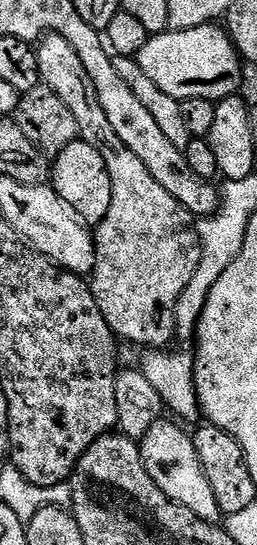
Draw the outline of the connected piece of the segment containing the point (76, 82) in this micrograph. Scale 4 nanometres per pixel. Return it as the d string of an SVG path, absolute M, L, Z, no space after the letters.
M49 34L39 43L36 55L41 83L48 86L50 92L55 92L66 108L70 108L74 120L78 120L80 138L98 148L102 160L106 160L106 172L110 172L110 212L106 212L94 230L96 263L90 275L94 300L117 339L124 341L125 338L139 348L163 350L171 347L176 336L176 305L180 293L186 284L190 284L190 276L198 272L200 263L200 232L194 225L194 215L182 208L182 204L178 204L178 200L174 200L174 196L170 196L170 192L166 192L166 188L146 172L146 164L142 164L142 160L138 160L138 156L134 156L134 152L130 152L130 148L126 148L114 133L110 120L106 120L106 112L102 112L102 104L98 104L94 80L90 80L90 72L82 68L78 52L70 48L70 40L60 34Z

